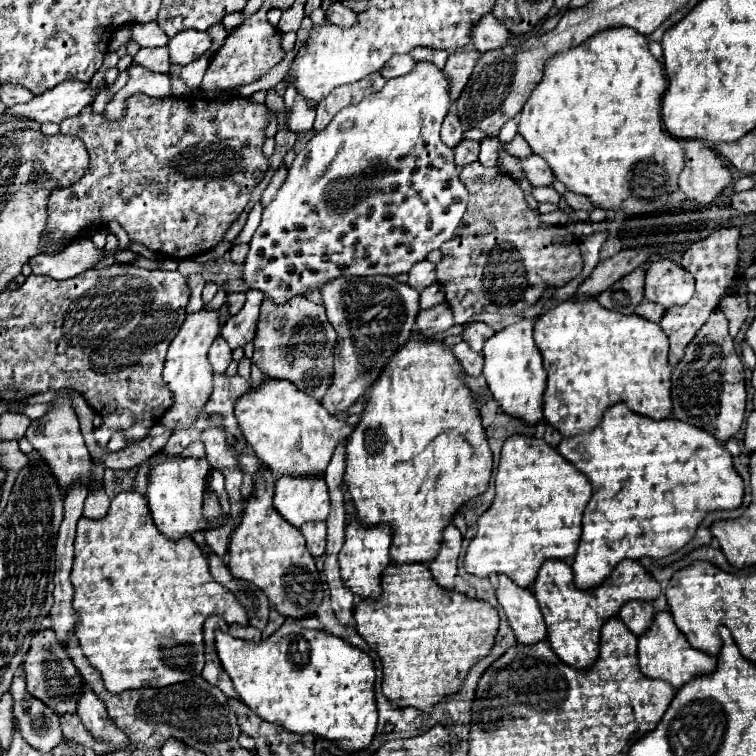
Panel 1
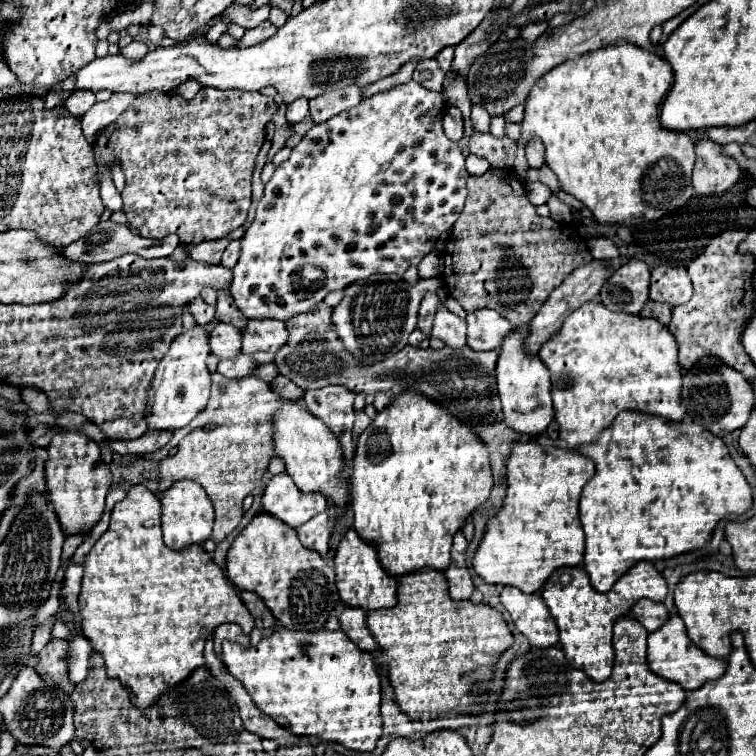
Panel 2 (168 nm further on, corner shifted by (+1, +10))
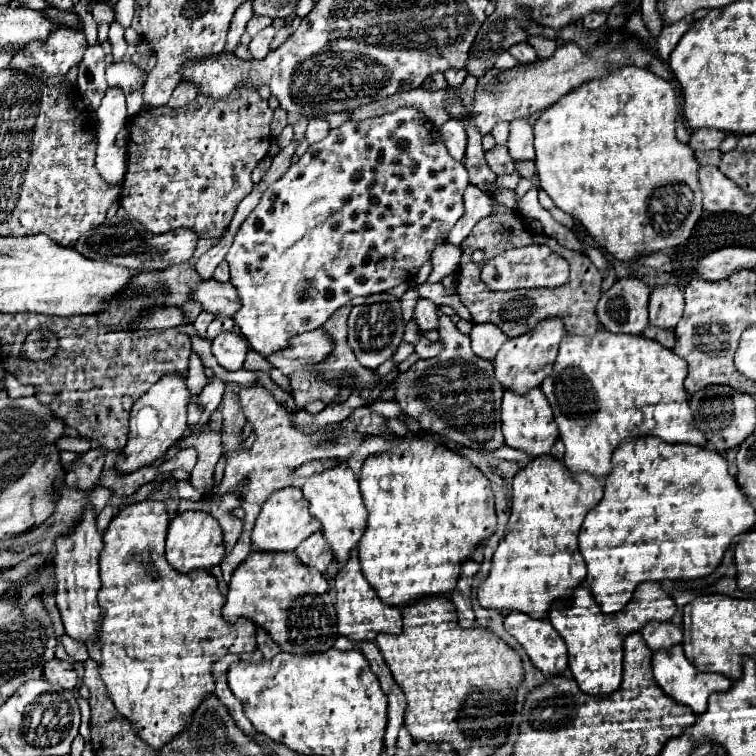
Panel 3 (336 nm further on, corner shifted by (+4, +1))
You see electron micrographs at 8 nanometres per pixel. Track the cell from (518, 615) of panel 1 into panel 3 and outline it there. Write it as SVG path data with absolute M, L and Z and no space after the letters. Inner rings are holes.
M512 611L504 617L504 627L544 675L558 675L566 669L566 645L548 619L532 619L520 611Z

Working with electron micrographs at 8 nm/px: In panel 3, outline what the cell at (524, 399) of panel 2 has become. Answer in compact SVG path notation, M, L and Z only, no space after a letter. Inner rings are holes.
M534 387L532 391L528 391L524 395L504 391L502 433L504 433L504 441L508 447L522 449L532 457L538 457L538 455L544 455L550 451L552 443L558 437L558 427L556 427L556 421L554 421L554 415L552 415L552 409L550 409L546 397L538 387Z

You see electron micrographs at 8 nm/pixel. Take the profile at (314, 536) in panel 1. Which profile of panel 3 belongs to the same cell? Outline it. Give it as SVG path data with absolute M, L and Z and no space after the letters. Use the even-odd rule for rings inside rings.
M316 531L308 539L304 539L304 543L300 543L300 547L296 547L296 555L300 557L300 561L304 565L316 567L322 573L326 571L328 563L332 561L332 551L320 531Z

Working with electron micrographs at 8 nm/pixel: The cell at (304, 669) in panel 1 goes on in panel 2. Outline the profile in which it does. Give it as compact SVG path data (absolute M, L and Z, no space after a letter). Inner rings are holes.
M279 628L269 638L261 640L255 648L241 648L233 642L223 642L223 660L231 676L235 676L249 692L255 706L279 726L297 736L317 736L325 742L339 742L349 750L371 752L381 738L381 684L379 674L369 652L357 648L355 642L341 630L315 630L297 632Z

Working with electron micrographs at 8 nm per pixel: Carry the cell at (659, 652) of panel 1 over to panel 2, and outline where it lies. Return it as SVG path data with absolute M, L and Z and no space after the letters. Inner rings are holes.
M679 616L669 618L669 622L659 632L649 634L647 664L657 676L683 686L687 692L701 688L709 680L721 678L721 674L727 670L727 660L717 660L703 654L703 650L697 650L697 646L687 638L683 620Z

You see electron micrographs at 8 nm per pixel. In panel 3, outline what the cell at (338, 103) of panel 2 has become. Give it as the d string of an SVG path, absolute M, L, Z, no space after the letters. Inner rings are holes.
M312 117L312 119L308 121L306 141L308 141L308 143L320 141L320 139L324 139L324 137L328 135L328 131L330 131L330 125L328 125L328 121L326 121L324 117Z

